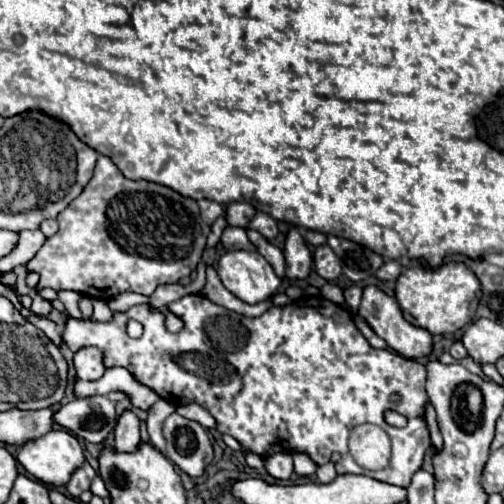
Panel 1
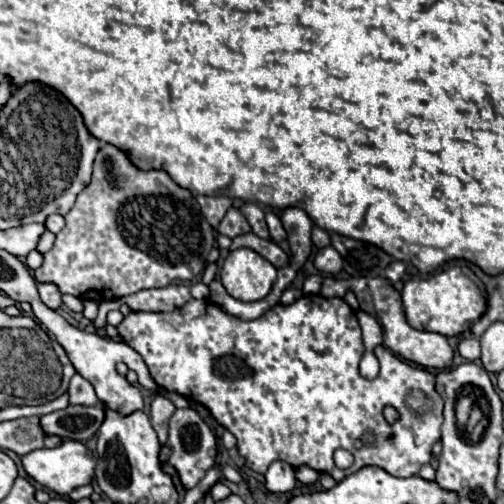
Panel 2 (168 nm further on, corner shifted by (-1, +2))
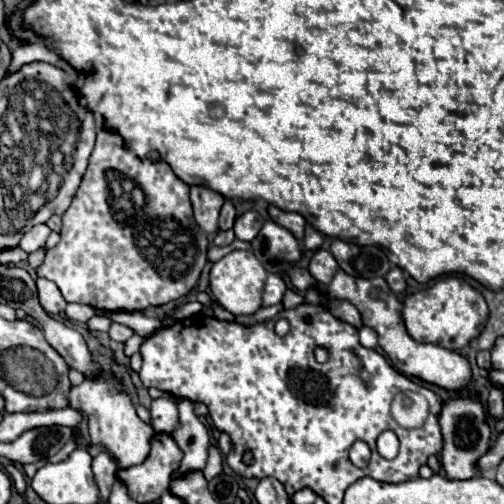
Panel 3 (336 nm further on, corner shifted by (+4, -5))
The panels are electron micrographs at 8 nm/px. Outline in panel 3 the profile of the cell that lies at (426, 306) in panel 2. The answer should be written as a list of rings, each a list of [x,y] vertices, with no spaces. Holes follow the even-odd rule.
[[[457,276],[439,278],[425,290],[419,290],[405,298],[403,302],[403,318],[405,328],[417,342],[439,344],[447,350],[461,350],[467,346],[479,332],[483,332],[483,324],[487,324],[487,304],[483,296],[471,288],[471,284]]]

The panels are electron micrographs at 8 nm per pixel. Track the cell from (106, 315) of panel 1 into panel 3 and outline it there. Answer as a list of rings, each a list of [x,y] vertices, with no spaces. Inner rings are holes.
[[[113,322],[111,328],[109,328],[109,336],[111,336],[113,340],[117,340],[117,342],[125,342],[125,340],[129,340],[129,338],[133,336],[133,330],[131,330],[129,326],[125,326],[125,324]]]

